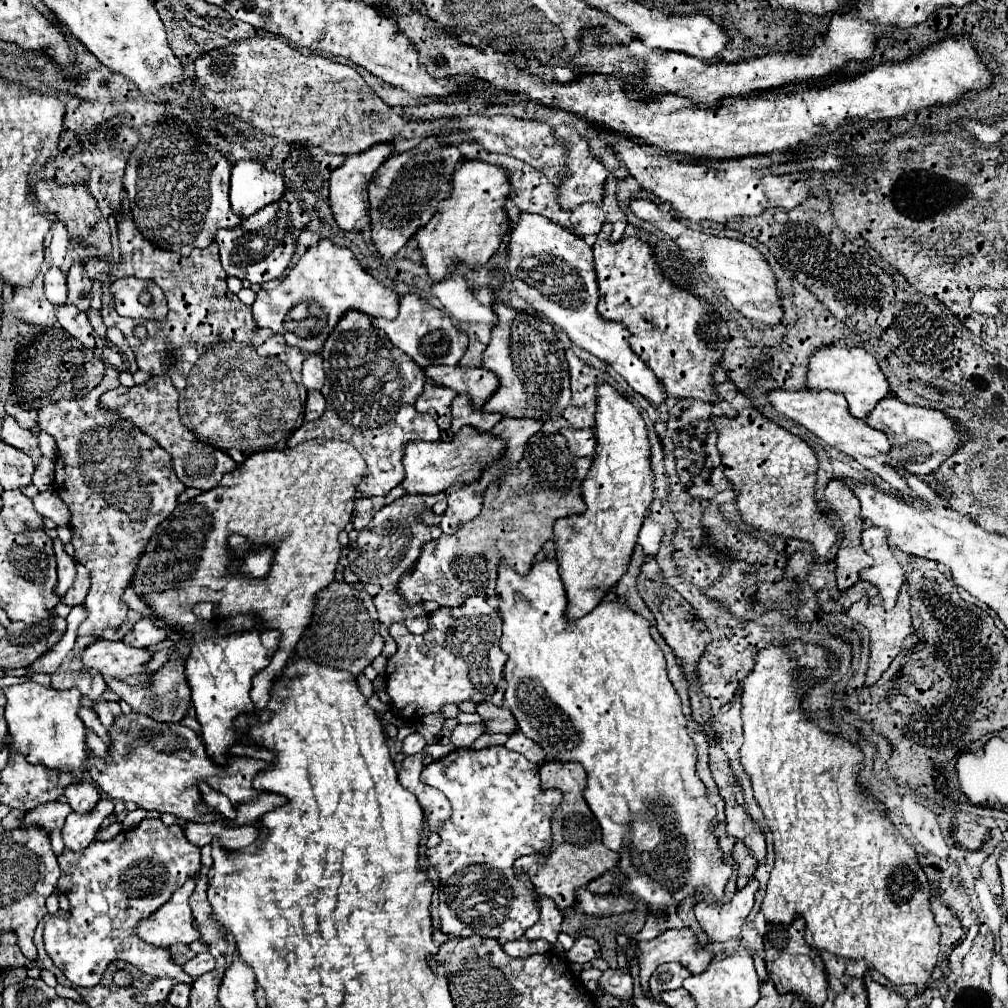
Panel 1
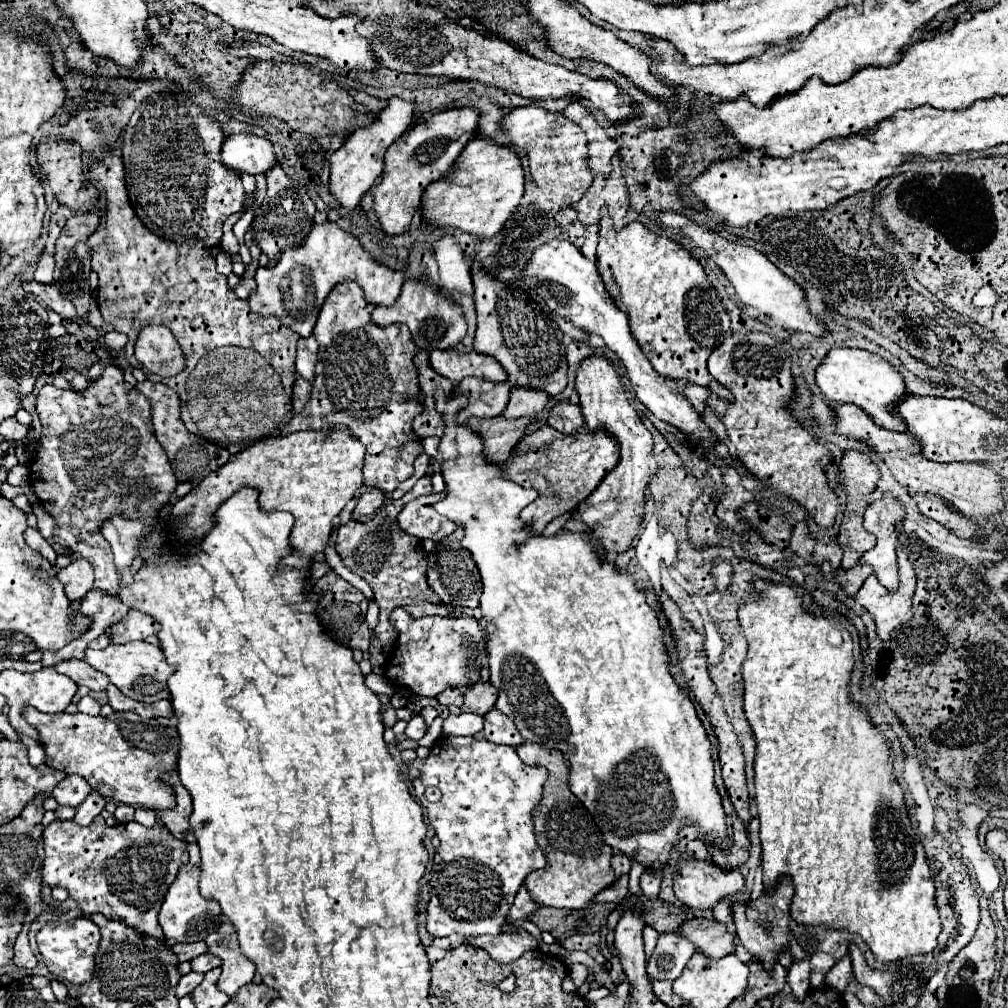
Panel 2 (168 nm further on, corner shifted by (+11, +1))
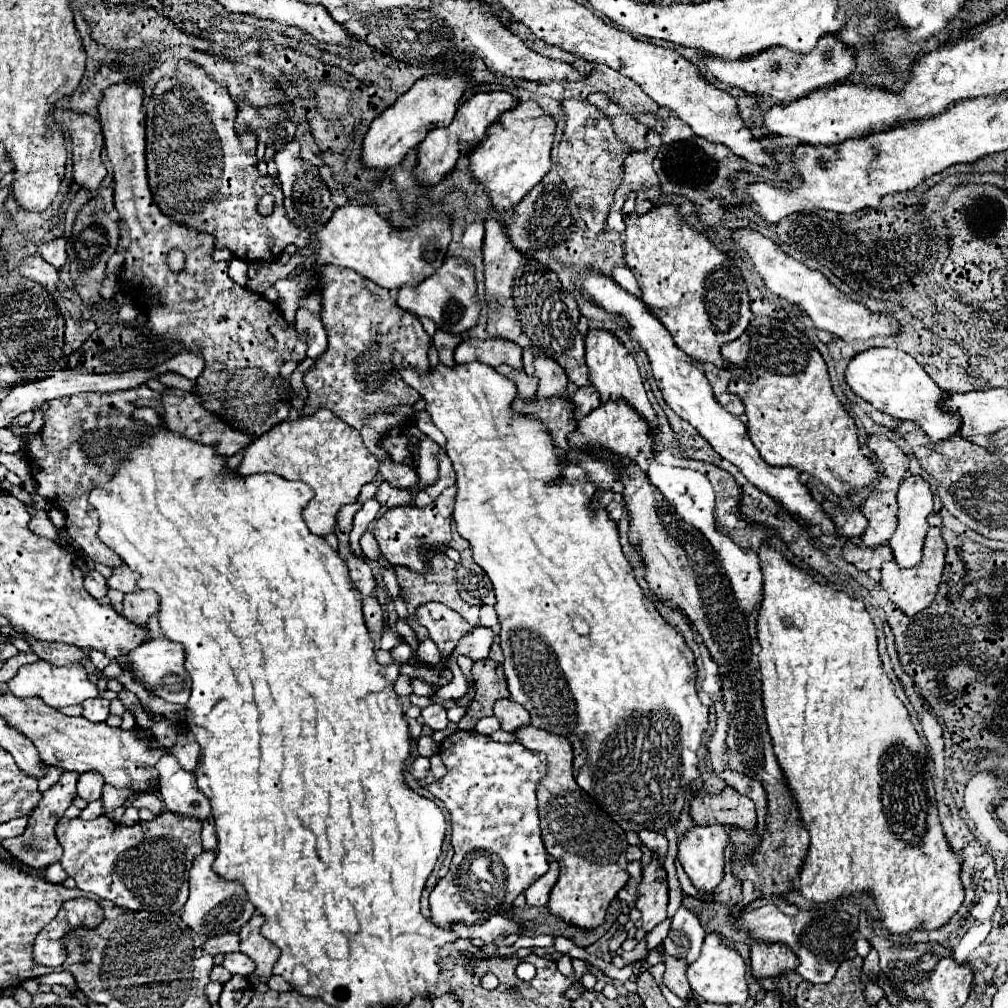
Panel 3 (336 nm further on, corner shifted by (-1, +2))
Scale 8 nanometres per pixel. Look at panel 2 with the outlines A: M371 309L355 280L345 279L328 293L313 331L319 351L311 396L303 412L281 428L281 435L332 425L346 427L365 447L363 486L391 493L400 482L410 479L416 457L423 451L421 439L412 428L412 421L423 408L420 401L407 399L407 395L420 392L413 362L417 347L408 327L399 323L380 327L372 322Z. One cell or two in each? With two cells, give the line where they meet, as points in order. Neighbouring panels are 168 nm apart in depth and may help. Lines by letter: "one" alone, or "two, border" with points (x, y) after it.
A: one

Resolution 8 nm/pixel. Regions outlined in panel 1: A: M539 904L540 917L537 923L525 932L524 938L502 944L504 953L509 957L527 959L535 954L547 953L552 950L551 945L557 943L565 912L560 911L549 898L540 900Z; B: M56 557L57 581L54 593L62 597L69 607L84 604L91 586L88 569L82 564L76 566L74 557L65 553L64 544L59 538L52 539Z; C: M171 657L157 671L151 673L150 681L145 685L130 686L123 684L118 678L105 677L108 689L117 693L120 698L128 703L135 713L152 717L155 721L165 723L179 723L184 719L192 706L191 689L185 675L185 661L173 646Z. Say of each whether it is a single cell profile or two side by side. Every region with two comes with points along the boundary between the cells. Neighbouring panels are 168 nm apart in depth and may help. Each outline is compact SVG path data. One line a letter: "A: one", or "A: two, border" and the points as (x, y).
A: two, border (524, 938), (528, 940), (542, 938), (550, 945)
B: two, border (76, 566), (73, 582), (63, 597)
C: one

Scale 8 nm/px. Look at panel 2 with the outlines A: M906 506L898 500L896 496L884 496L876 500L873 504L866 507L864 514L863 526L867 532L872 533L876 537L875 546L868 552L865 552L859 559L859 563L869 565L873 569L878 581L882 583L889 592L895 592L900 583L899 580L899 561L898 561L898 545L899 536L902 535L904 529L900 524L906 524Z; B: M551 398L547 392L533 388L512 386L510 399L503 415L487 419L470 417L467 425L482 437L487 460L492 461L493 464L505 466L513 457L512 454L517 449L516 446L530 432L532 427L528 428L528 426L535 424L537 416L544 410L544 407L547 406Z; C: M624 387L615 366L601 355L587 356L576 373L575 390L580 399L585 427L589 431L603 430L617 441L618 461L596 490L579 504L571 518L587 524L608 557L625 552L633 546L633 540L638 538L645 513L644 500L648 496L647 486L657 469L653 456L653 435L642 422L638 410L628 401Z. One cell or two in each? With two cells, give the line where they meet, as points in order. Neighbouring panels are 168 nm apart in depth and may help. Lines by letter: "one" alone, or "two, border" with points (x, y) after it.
A: one
B: two, border (503, 415), (509, 417), (526, 416), (534, 421)
C: one

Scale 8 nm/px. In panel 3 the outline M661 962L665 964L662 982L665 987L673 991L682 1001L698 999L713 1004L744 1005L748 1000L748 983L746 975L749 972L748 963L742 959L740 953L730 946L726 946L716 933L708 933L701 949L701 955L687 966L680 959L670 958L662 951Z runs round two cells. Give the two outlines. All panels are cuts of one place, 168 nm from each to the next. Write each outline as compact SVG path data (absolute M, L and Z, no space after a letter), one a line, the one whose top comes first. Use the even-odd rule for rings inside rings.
M708 933L701 949L701 955L687 966L687 981L696 999L713 1004L744 1005L748 1000L748 983L746 975L749 972L748 963L740 953L726 946L716 933Z
M662 951L661 962L665 964L662 982L665 987L673 991L682 1001L695 1000L696 996L687 981L687 965L680 959L670 958L666 952Z

